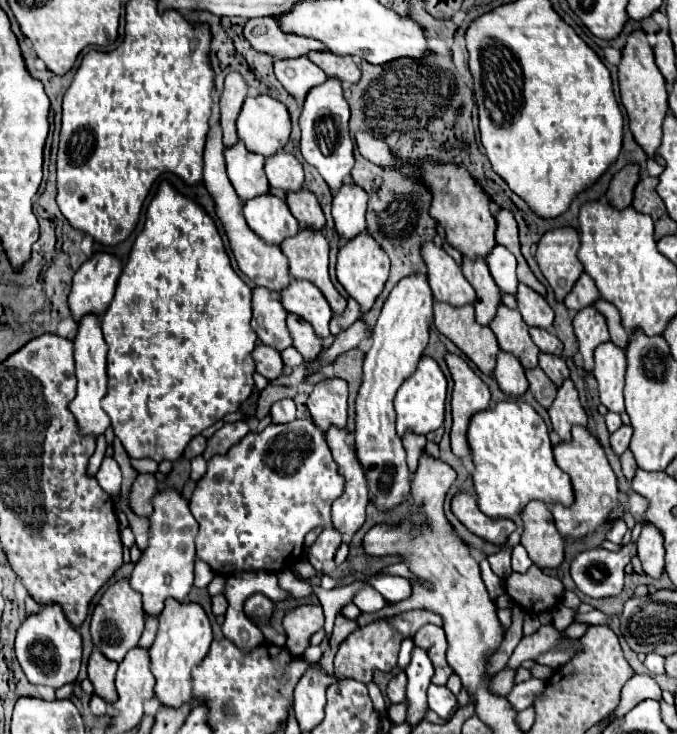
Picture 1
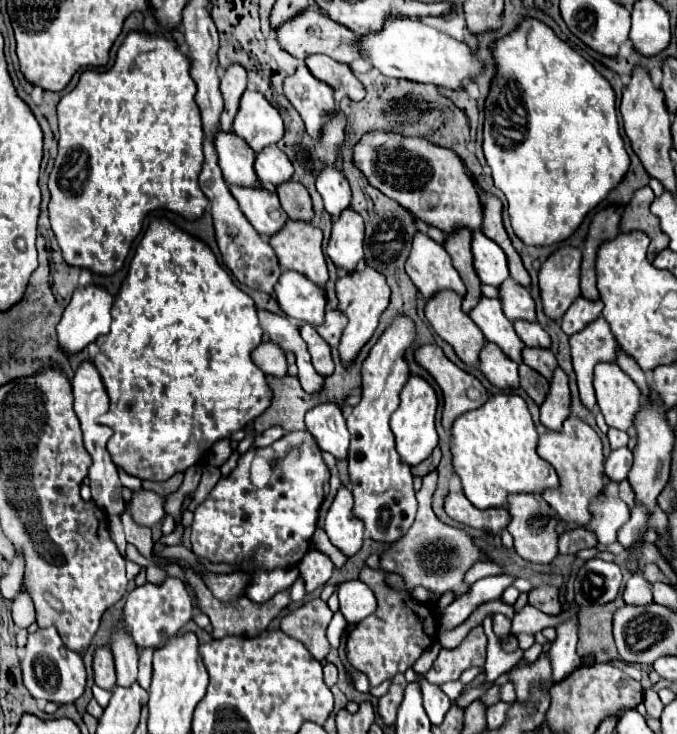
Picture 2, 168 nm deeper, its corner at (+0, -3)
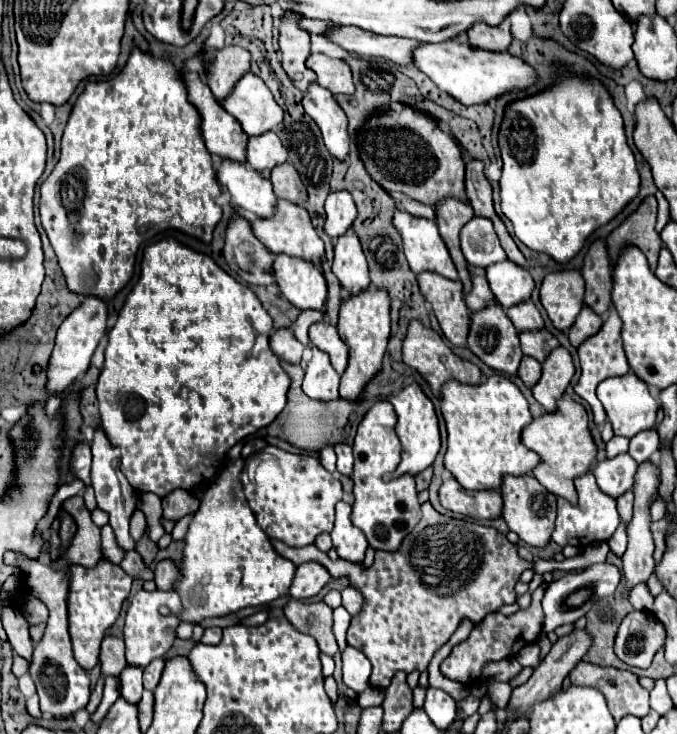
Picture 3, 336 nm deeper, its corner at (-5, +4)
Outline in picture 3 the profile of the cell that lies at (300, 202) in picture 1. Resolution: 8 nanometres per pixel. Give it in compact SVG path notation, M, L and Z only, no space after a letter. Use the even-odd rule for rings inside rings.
M285 162L271 170L271 184L277 198L285 198L295 204L303 204L307 200L307 190L297 174L297 170Z

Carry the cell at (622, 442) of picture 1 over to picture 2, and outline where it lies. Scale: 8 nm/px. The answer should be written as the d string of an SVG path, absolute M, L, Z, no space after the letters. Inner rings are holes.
M620 447L620 449L614 449L614 451L610 453L610 457L606 459L606 463L604 463L604 473L606 473L612 481L620 483L622 479L626 479L630 467L632 467L632 451L630 451L628 447Z

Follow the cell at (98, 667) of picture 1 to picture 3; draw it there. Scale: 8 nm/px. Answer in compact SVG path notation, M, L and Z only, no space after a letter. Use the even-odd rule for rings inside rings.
M105 636L101 644L101 672L105 676L119 676L125 668L125 644L117 636Z

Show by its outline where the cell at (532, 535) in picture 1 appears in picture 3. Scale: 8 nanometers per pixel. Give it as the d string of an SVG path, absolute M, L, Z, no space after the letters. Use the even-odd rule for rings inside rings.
M533 474L505 476L499 490L503 496L501 516L507 522L509 530L515 532L529 546L543 548L551 540L551 532L555 526L555 502L557 502L557 498L551 492L547 492L547 488L543 488Z

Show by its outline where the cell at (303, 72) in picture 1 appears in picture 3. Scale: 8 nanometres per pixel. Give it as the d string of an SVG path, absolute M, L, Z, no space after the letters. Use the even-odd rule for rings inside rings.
M311 84L309 92L303 98L305 112L317 122L325 148L333 158L345 160L349 154L349 136L347 136L347 116L327 88Z

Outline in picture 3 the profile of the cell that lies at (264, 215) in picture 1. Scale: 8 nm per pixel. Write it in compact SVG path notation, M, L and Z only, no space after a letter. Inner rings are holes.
M221 160L217 168L217 182L227 188L231 202L239 208L253 212L259 218L269 218L275 212L275 194L271 182L247 164L235 160Z

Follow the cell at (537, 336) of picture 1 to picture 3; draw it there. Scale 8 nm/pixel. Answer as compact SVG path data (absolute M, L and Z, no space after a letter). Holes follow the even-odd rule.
M523 300L515 306L511 306L507 310L507 316L511 318L513 326L521 332L521 330L539 330L543 328L543 318L539 314L539 310L535 308L535 304L531 300Z

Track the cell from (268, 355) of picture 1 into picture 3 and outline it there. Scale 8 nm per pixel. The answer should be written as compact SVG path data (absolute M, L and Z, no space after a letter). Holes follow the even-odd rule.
M279 328L271 334L271 348L273 352L283 358L285 362L291 362L291 364L299 364L301 362L301 356L303 356L303 350L305 346L295 338L293 330L291 328Z

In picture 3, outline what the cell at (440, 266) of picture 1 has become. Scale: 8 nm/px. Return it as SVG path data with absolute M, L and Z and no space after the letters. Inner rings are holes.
M395 208L393 226L401 234L407 262L415 274L435 272L449 280L459 278L447 246L443 244L437 232L437 224L433 220L423 220Z

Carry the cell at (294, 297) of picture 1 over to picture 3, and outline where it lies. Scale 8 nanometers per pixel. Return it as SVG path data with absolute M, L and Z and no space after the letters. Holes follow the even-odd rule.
M287 254L275 256L273 276L281 294L299 310L321 310L327 300L327 282L319 266Z

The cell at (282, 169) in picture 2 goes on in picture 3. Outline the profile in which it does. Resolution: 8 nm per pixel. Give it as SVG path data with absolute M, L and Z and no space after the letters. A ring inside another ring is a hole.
M273 130L265 132L263 136L249 138L249 142L247 142L247 164L253 170L257 170L257 172L271 170L271 168L283 164L285 160L287 160L287 150Z

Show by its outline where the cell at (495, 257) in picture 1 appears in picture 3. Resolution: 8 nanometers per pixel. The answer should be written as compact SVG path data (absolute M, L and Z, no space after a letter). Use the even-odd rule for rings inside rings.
M471 218L469 224L461 230L461 250L469 264L487 268L489 264L503 262L507 256L495 236L493 224L487 218Z

